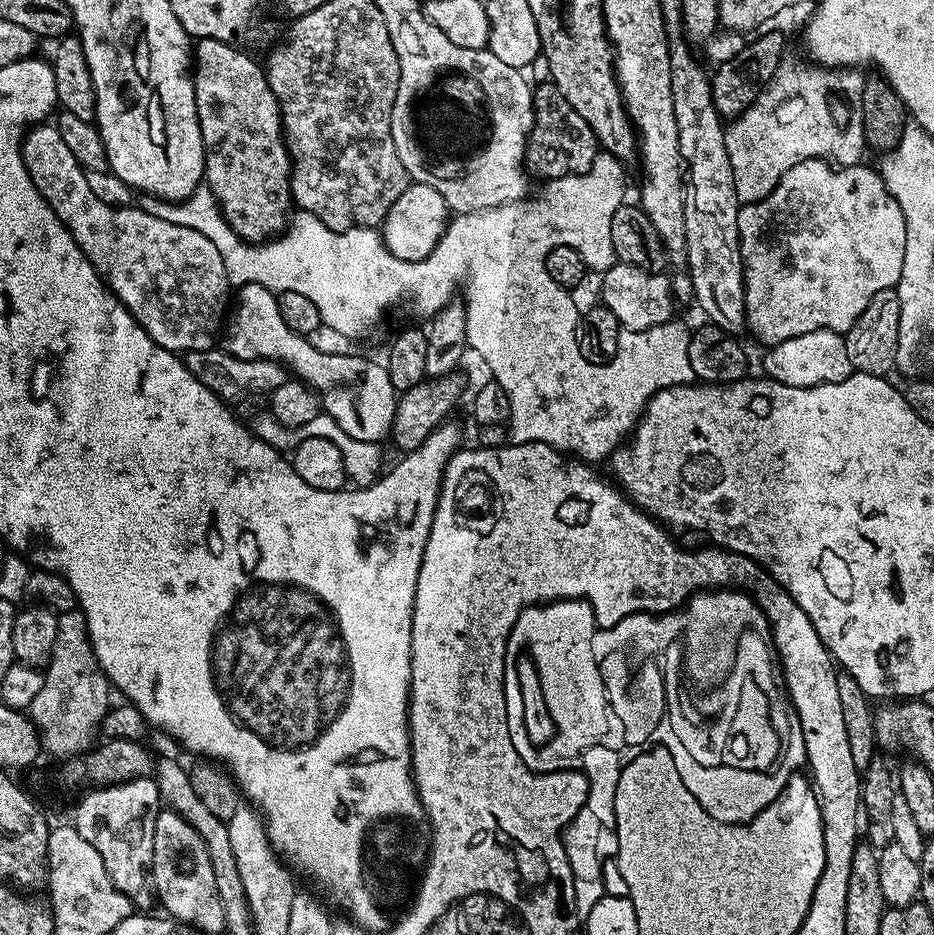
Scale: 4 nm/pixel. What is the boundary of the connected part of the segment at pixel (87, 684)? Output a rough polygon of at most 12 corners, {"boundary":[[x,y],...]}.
{"boundary":[[59,613],[60,653],[28,715],[59,760],[95,743],[110,685],[82,613]]}

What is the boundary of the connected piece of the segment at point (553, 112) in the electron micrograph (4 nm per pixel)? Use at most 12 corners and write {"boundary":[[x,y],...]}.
{"boundary":[[529,83],[520,173],[580,172],[593,151],[558,86]]}

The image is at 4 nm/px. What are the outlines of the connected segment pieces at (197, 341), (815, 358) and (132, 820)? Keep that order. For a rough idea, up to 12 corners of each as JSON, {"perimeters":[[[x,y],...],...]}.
{"perimeters":[[[54,130],[40,194],[156,336],[217,347],[230,283],[205,234],[103,204]],[[823,328],[771,345],[771,375],[790,386],[858,375],[848,332]],[[151,779],[97,791],[86,842],[127,905],[165,911],[156,872],[160,799]]]}

